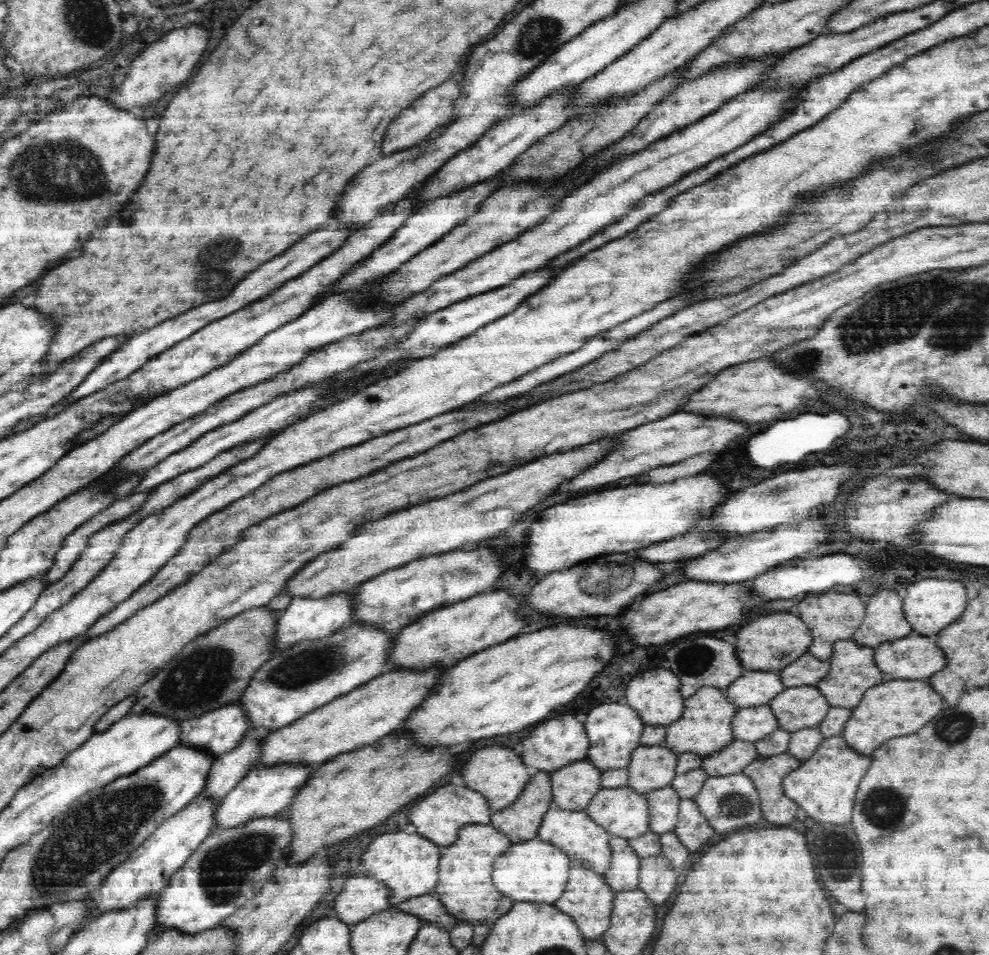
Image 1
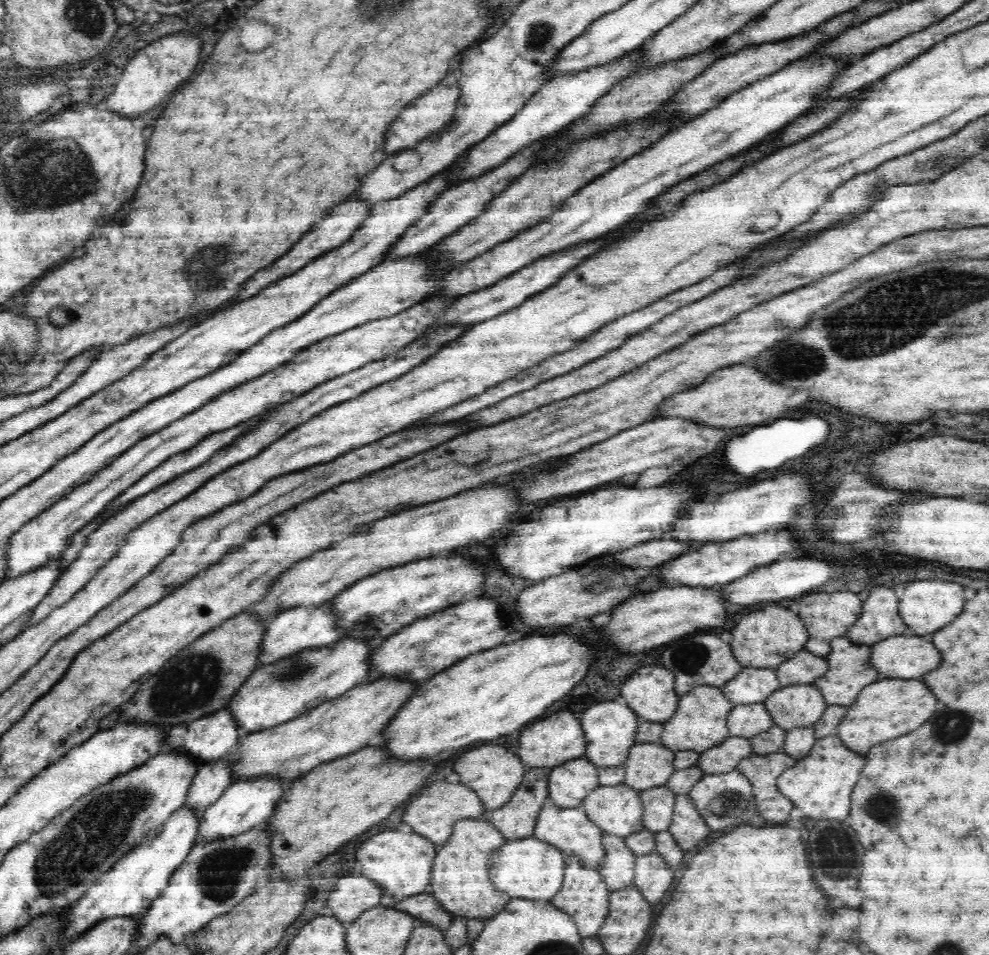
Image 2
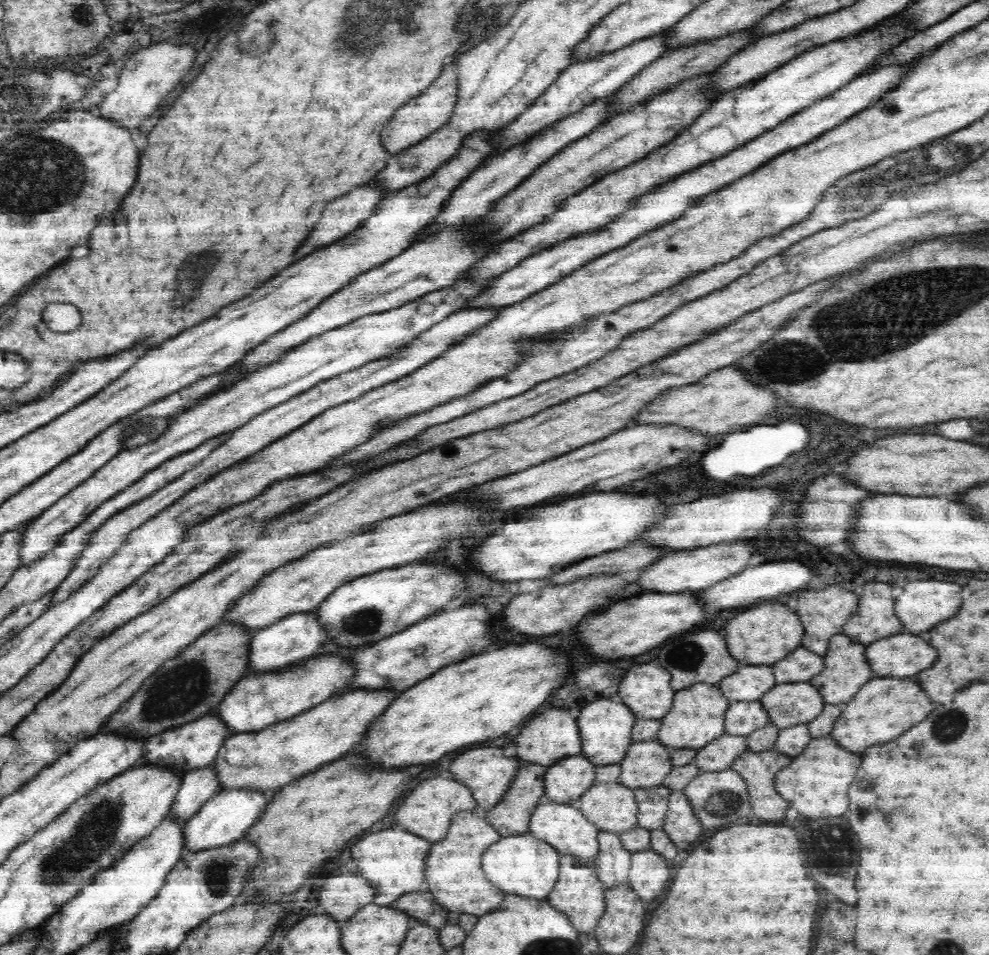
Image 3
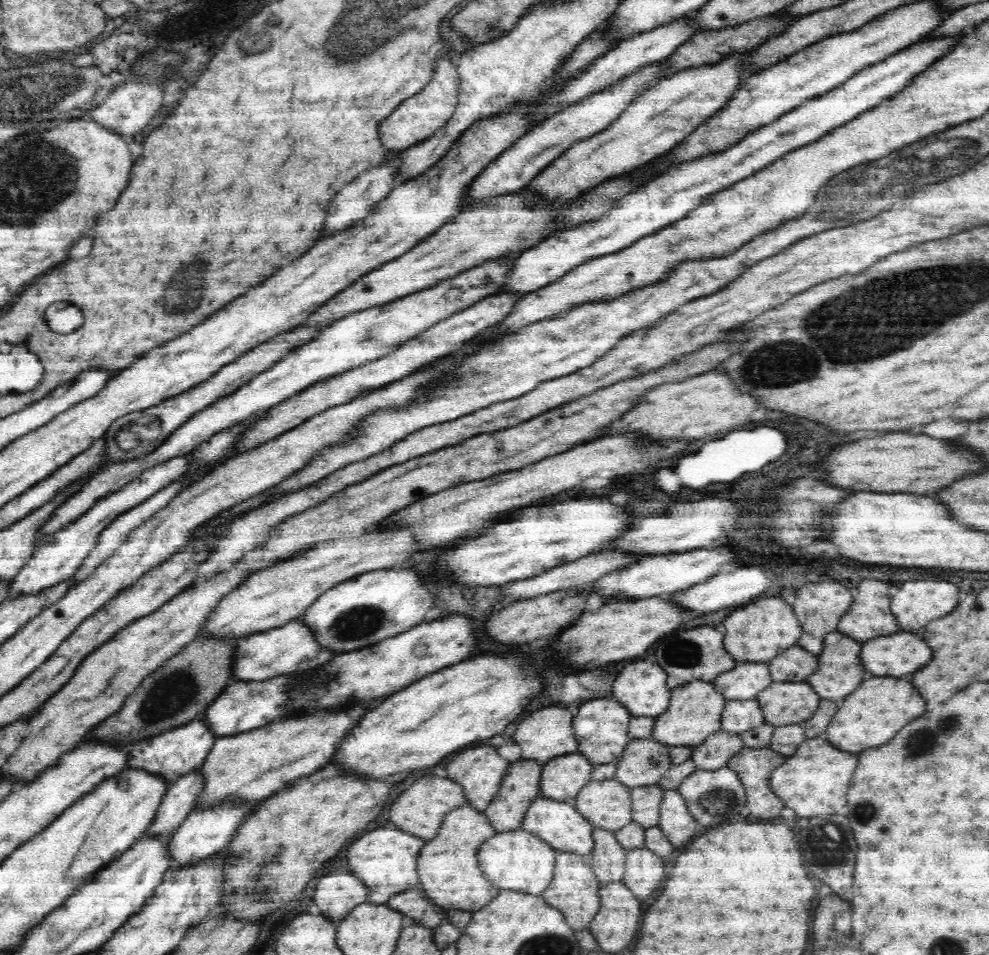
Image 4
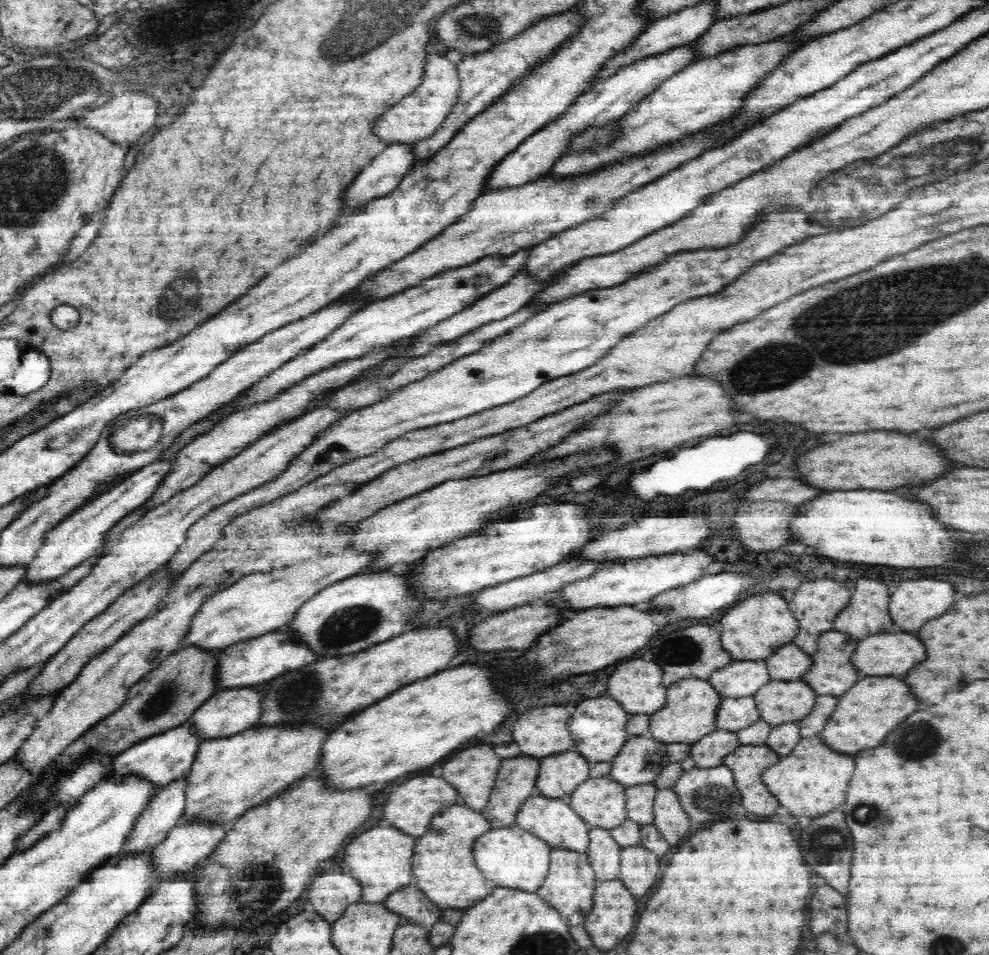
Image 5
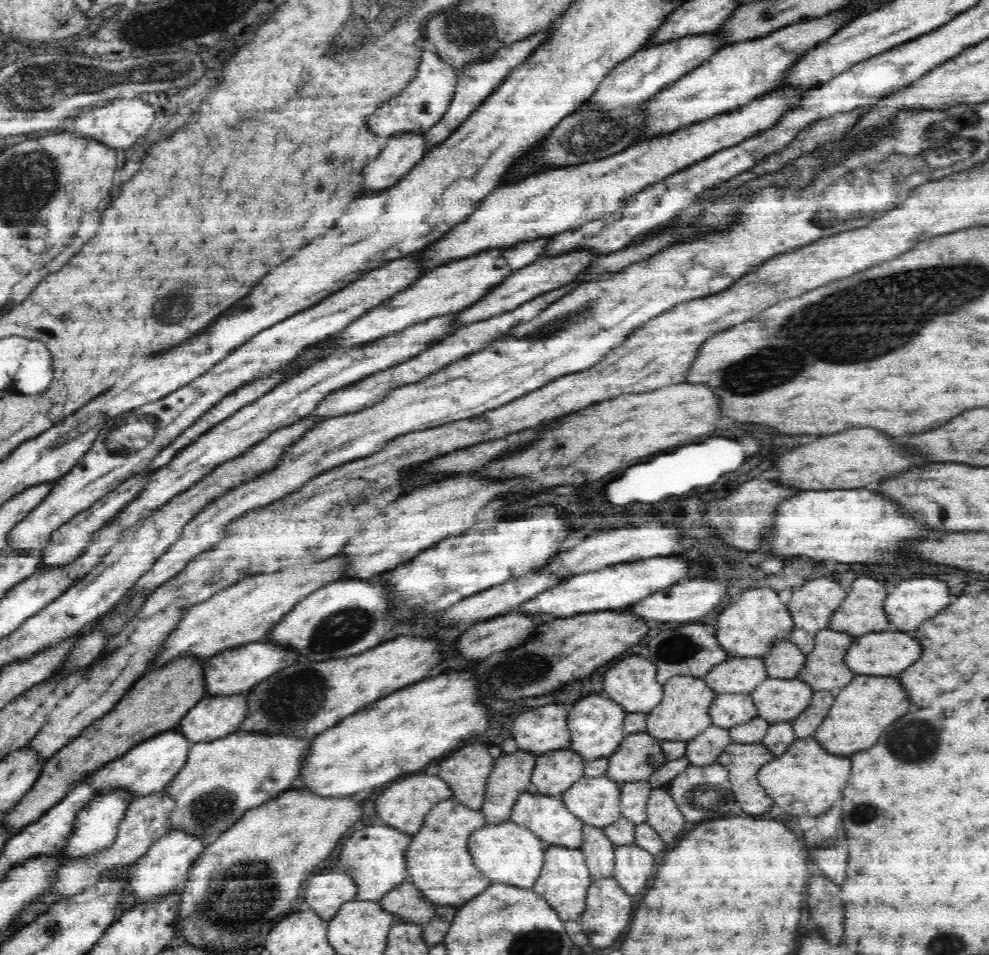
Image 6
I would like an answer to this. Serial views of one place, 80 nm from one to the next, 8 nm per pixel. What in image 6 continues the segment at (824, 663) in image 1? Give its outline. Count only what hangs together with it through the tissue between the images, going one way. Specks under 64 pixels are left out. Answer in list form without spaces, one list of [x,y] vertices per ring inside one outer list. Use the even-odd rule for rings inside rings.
[[[780,640],[762,659],[768,677],[792,679],[797,678],[799,670],[802,670],[806,656],[792,641]]]

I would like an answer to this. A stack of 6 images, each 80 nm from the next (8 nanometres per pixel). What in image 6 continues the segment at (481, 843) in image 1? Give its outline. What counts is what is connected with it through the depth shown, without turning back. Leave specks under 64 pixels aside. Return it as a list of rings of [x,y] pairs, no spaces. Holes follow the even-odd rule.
[[[452,797],[430,808],[430,812],[423,817],[422,828],[411,836],[411,842],[403,852],[410,878],[426,899],[458,908],[492,884],[493,880],[474,866],[467,850],[467,837],[486,824],[481,810],[467,807]]]

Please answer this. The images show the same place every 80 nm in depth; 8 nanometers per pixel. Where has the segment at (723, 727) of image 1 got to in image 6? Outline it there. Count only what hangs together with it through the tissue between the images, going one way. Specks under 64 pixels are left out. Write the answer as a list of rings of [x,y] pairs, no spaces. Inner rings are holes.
[[[672,676],[666,680],[666,684],[662,684],[662,692],[662,700],[646,716],[646,732],[650,736],[660,741],[687,742],[698,736],[703,729],[710,728],[712,719],[707,709],[718,693],[706,684],[704,678]]]

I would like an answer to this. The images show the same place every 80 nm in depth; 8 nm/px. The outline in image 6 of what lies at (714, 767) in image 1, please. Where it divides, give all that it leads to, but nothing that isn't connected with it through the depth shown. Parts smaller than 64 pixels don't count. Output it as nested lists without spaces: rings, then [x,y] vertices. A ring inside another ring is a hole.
[[[712,724],[710,728],[703,729],[698,736],[687,741],[685,757],[692,765],[714,764],[723,749],[733,743],[728,729]]]

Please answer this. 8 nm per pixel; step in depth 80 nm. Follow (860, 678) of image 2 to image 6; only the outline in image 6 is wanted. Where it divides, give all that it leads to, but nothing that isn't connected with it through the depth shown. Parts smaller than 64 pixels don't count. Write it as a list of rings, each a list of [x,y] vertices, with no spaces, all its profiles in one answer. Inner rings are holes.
[[[830,628],[815,633],[814,648],[807,653],[797,678],[809,684],[815,691],[844,688],[850,684],[850,668],[842,664],[842,652],[850,648],[853,635],[836,632]]]

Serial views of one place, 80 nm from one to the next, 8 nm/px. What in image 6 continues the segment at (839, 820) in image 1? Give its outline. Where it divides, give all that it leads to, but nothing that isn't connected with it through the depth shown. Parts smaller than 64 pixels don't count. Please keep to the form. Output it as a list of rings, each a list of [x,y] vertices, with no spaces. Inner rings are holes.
[[[814,735],[797,738],[782,756],[764,764],[756,774],[760,786],[770,796],[776,806],[788,812],[786,816],[816,817],[842,796],[850,778],[850,760],[831,755],[816,741]]]

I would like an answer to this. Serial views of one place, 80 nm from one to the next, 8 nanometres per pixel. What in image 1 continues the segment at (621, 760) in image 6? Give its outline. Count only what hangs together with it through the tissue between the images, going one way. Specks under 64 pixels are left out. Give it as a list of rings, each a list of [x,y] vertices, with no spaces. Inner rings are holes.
[[[641,744],[630,756],[627,786],[644,796],[652,790],[670,785],[677,774],[677,760],[678,754],[664,744]]]

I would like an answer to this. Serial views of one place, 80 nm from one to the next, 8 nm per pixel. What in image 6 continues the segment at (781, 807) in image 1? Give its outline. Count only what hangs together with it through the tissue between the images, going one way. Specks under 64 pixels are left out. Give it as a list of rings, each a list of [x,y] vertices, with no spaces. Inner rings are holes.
[[[762,742],[733,743],[727,745],[718,756],[717,762],[724,764],[729,772],[734,797],[750,814],[764,814],[772,808],[773,800],[760,786],[756,774],[759,768],[775,757]]]

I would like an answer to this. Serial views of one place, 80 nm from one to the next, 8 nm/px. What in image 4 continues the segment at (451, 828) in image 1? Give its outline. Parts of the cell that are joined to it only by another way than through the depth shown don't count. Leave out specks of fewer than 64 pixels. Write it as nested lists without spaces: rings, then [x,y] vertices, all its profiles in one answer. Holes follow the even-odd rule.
[[[424,776],[418,782],[414,782],[406,792],[402,792],[400,798],[392,804],[390,820],[396,827],[428,841],[438,833],[439,824],[451,809],[460,808],[466,804],[463,789],[458,783],[448,780],[446,777]]]

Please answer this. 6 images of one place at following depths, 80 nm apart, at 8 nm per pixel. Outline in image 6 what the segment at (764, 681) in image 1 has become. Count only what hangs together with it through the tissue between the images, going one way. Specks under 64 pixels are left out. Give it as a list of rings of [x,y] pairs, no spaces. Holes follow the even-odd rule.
[[[730,657],[703,677],[717,693],[751,693],[768,678],[761,657]]]

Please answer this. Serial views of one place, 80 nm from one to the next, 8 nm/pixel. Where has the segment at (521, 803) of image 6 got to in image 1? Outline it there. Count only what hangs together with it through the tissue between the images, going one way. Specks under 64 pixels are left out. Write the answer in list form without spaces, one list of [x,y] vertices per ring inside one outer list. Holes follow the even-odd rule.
[[[548,808],[538,828],[537,838],[560,847],[572,863],[594,869],[600,875],[610,868],[611,835],[602,826],[596,824],[585,811]]]

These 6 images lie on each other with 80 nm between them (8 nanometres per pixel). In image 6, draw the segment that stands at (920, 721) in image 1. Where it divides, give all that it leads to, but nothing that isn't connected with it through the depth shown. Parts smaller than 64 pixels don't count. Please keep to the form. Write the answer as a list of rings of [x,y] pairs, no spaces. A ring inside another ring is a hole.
[[[856,676],[836,696],[830,714],[824,718],[820,728],[815,729],[815,739],[831,755],[848,756],[858,750],[872,748],[874,740],[878,740],[878,734],[882,734],[882,728],[904,716],[908,706],[910,700],[906,700],[906,692],[898,688],[898,680],[880,676]]]

